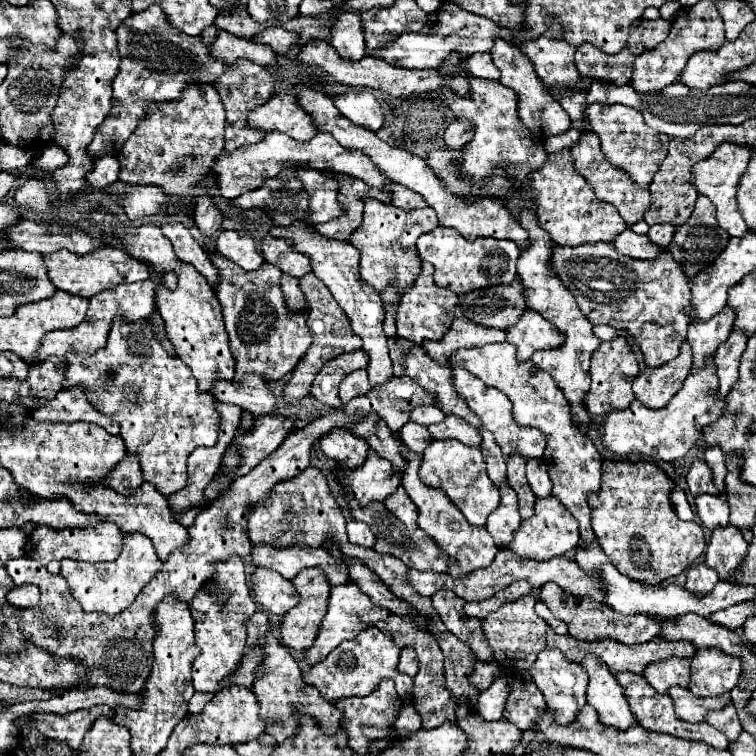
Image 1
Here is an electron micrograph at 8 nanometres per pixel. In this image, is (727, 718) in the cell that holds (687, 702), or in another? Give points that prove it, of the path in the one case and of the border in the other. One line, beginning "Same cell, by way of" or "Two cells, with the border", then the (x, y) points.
Two cells, with the border (705, 721), (705, 718), (707, 717), (707, 714), (709, 712), (722, 710), (725, 706), (728, 706), (732, 703)

